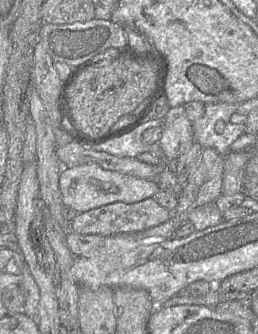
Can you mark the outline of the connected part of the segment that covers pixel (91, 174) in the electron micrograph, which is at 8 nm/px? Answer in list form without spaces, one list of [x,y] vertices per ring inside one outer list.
[[[94,163],[63,167],[59,175],[59,190],[63,205],[71,207],[78,213],[115,202],[140,202],[153,197],[159,189],[156,180],[147,180],[106,170]]]

